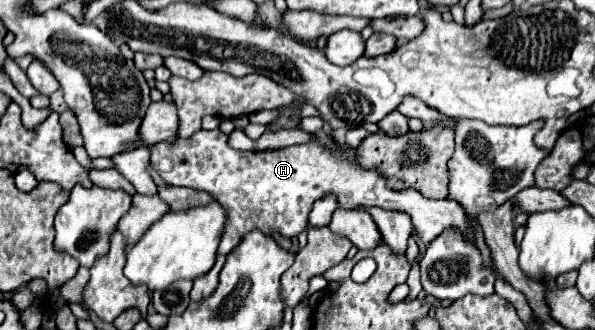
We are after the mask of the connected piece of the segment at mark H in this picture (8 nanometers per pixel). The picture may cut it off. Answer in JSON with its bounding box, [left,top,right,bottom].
[148,130,496,268]

